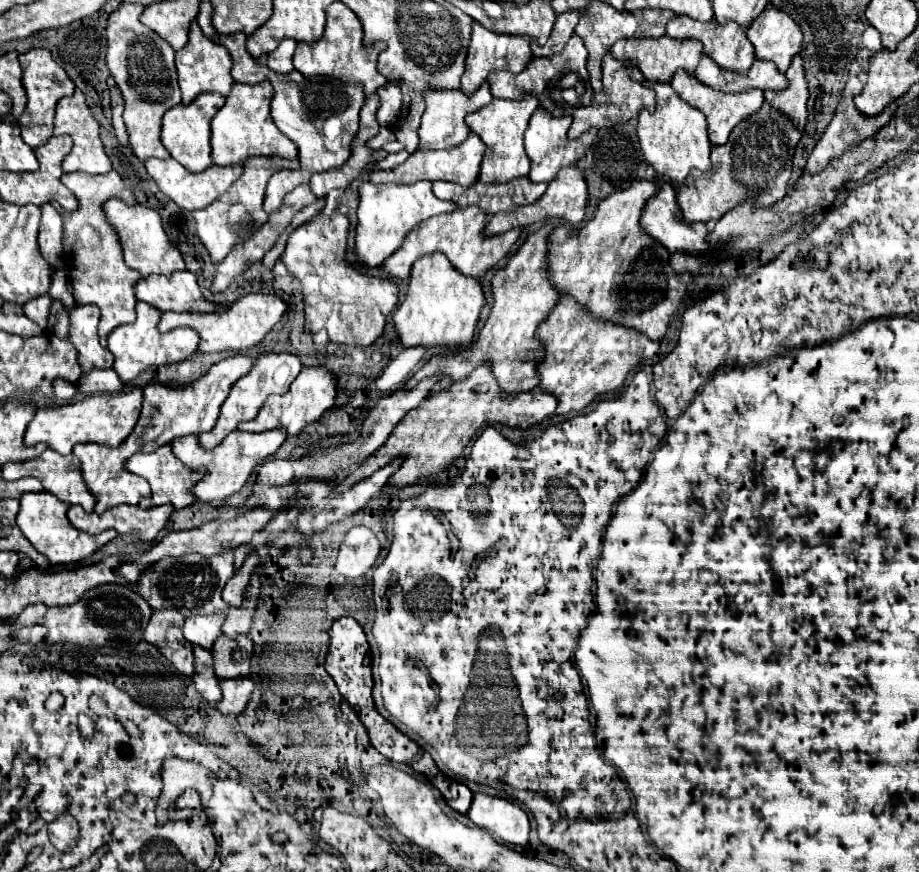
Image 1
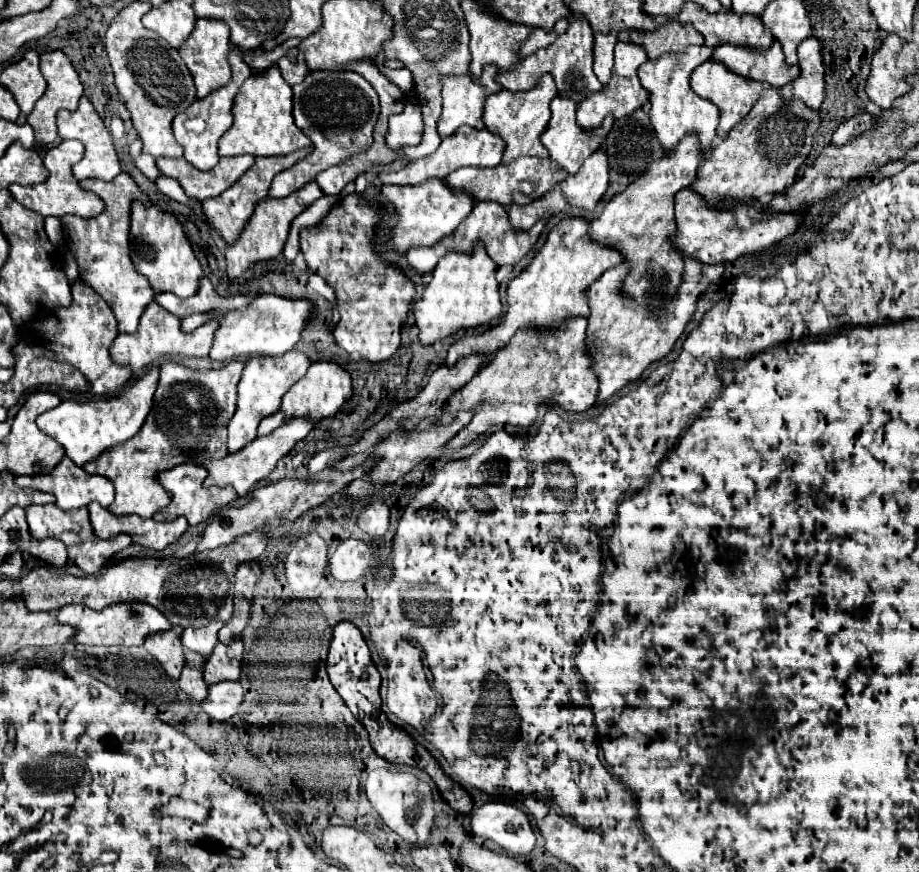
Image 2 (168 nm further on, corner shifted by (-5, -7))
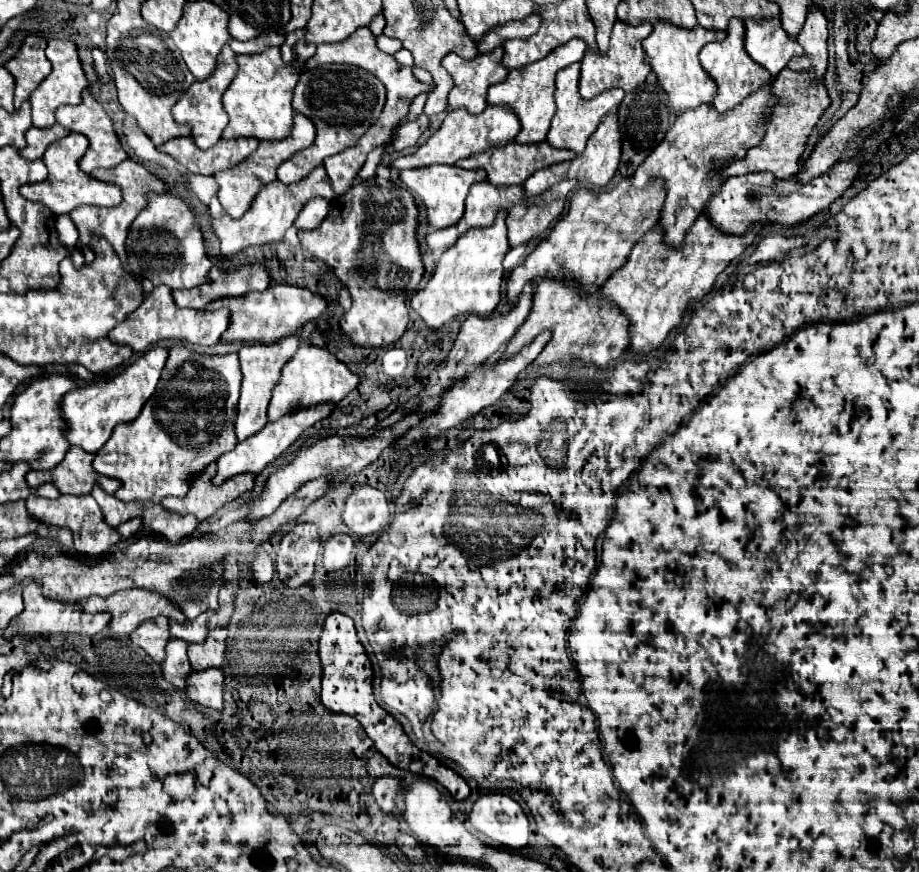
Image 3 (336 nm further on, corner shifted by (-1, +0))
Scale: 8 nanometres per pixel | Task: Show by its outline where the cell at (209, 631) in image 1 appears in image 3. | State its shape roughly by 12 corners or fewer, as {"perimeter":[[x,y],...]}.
{"perimeter":[[209,614],[193,622],[169,622],[171,636],[185,642],[205,640]]}

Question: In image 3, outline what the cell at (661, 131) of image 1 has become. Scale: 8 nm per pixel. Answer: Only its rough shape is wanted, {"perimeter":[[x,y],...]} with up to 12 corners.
{"perimeter":[[659,22],[645,64],[673,116],[713,104],[717,86],[697,54],[725,38]]}

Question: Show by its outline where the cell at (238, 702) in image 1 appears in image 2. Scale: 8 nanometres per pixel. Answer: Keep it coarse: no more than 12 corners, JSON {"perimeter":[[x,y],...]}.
{"perimeter":[[237,681],[209,685],[201,701],[215,721],[229,721],[243,701]]}

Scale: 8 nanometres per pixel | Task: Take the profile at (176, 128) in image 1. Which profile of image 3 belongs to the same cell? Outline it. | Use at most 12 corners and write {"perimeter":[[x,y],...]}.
{"perimeter":[[225,44],[217,70],[173,106],[197,148],[215,146],[229,116],[221,96],[237,74]]}

